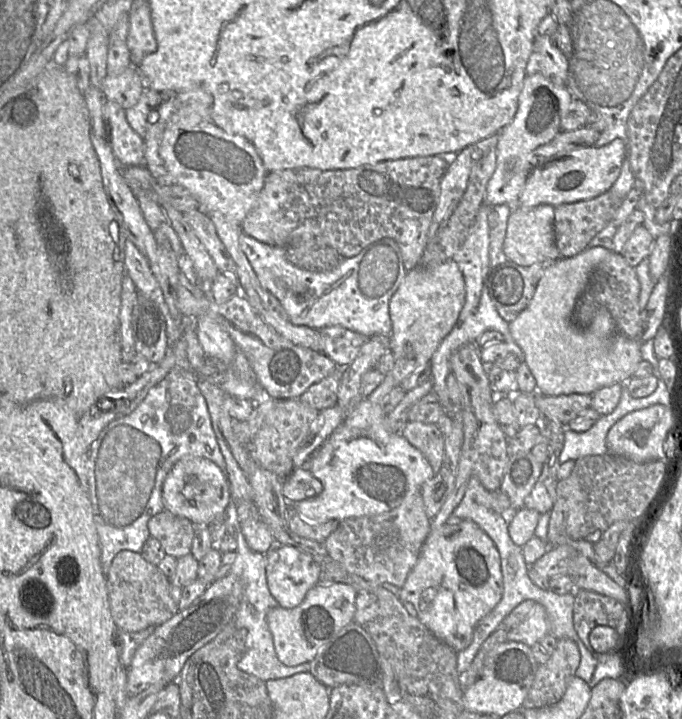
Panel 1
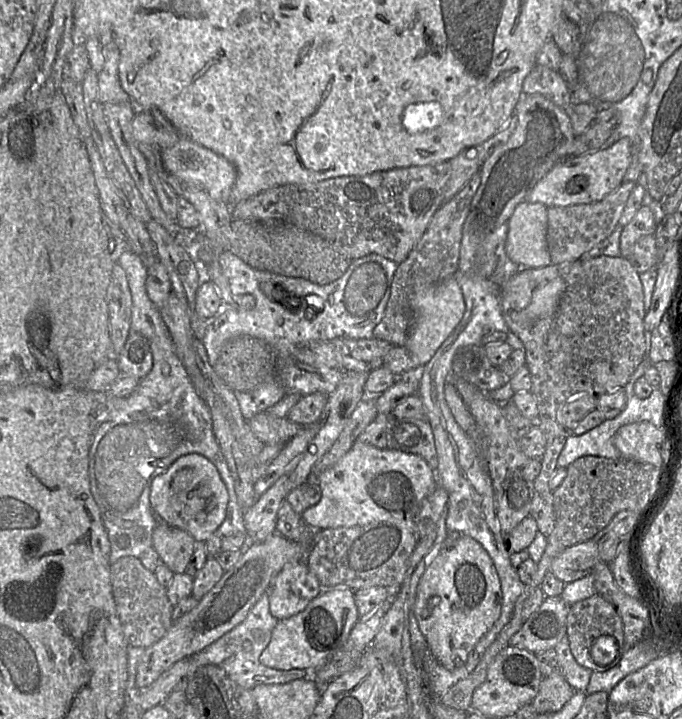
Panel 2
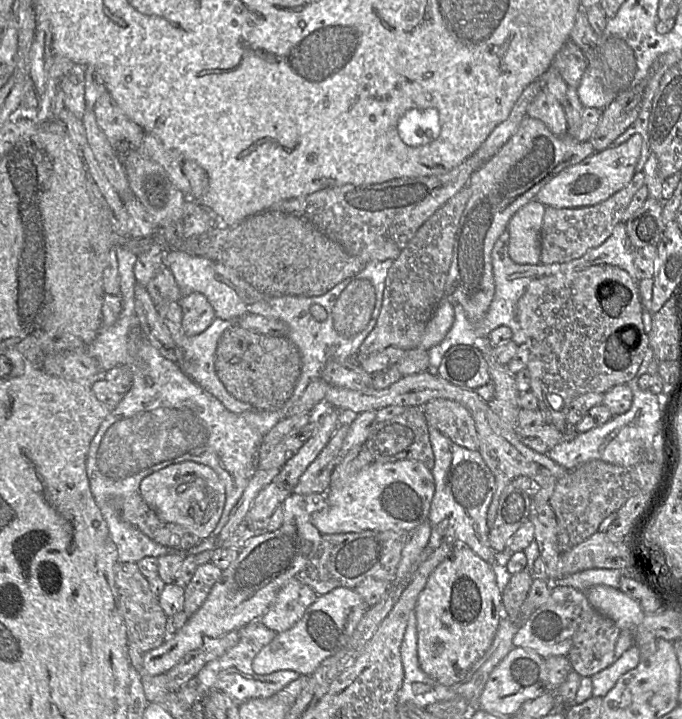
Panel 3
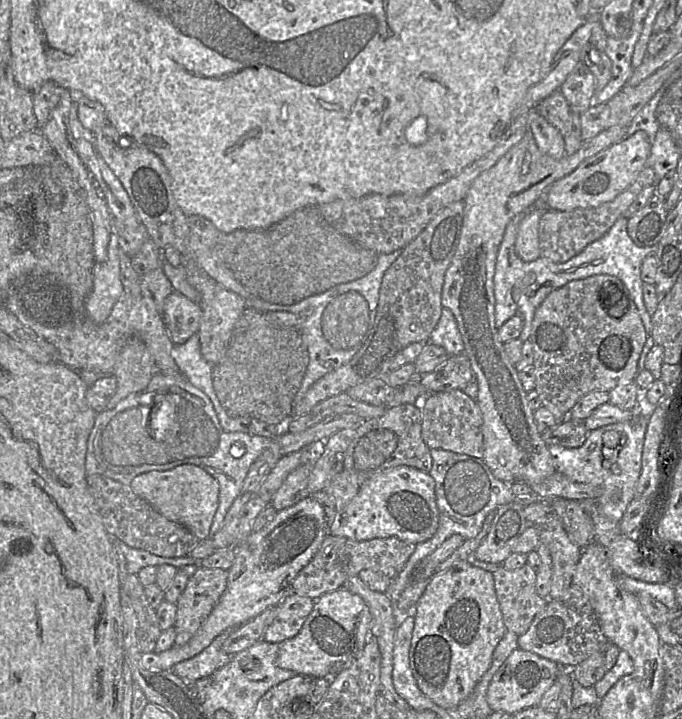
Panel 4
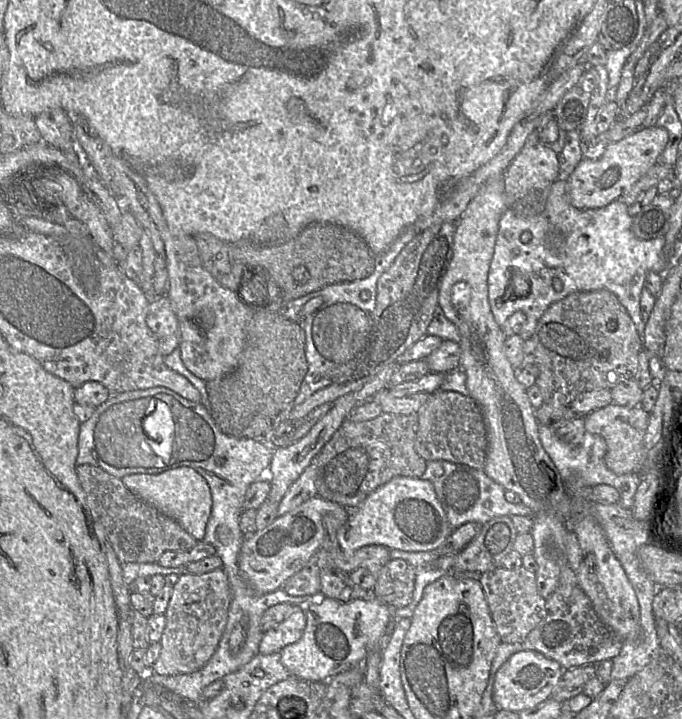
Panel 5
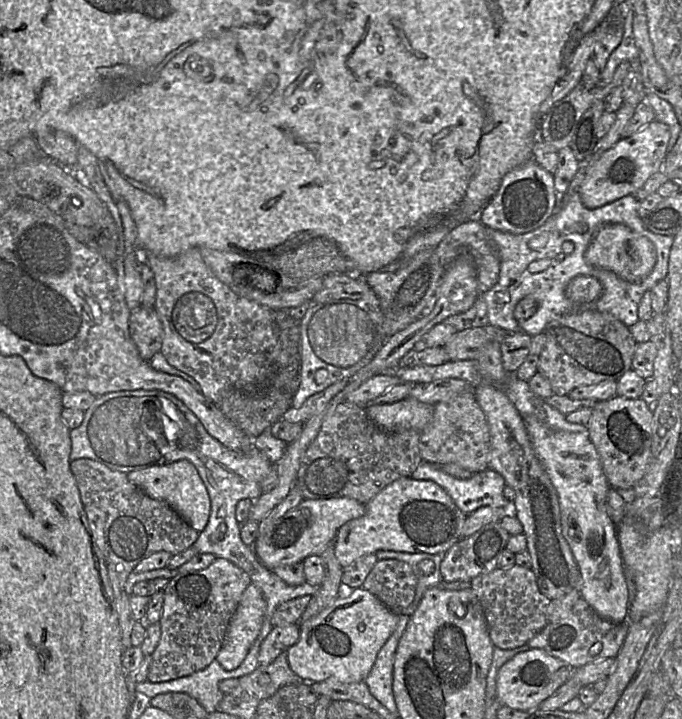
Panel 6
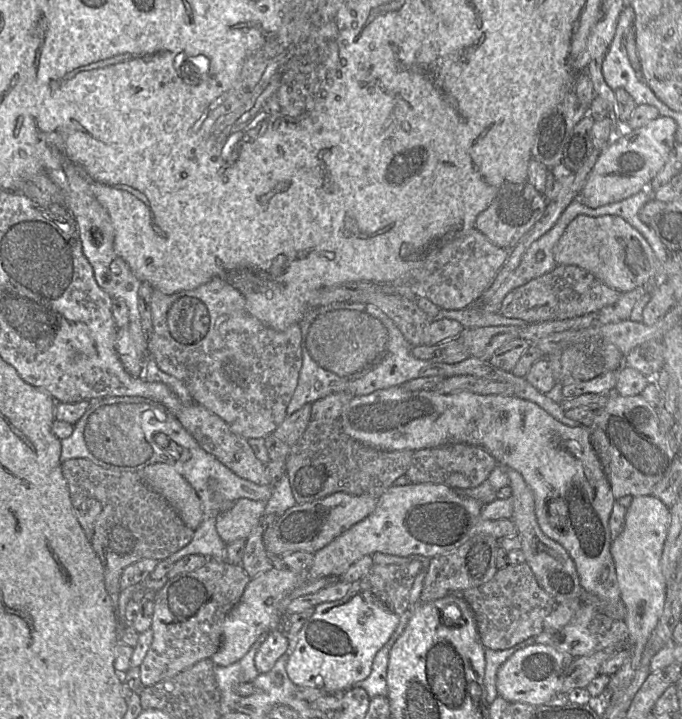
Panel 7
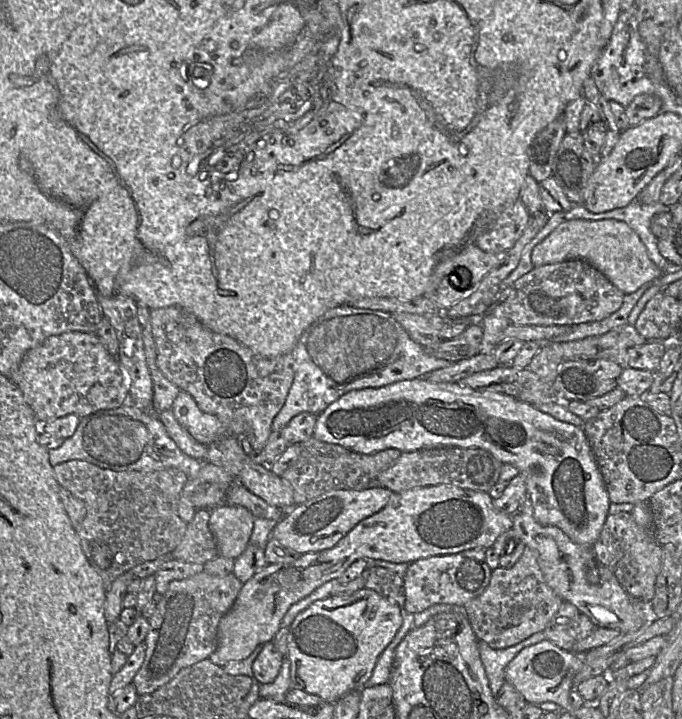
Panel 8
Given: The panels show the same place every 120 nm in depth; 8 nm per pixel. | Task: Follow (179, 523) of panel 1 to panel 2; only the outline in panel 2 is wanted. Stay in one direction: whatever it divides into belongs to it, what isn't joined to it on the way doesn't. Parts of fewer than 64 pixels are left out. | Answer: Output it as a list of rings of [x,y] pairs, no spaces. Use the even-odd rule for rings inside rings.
[[[159,522],[153,530],[152,544],[162,563],[174,574],[179,574],[185,572],[195,539],[185,530]]]

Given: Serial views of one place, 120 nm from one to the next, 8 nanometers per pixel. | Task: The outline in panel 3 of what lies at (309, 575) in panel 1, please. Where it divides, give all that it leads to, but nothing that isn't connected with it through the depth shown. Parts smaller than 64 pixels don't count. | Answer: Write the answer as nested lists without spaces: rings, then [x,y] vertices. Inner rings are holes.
[[[294,577],[279,590],[260,621],[276,633],[287,631],[303,617],[317,598],[318,594],[310,586]]]

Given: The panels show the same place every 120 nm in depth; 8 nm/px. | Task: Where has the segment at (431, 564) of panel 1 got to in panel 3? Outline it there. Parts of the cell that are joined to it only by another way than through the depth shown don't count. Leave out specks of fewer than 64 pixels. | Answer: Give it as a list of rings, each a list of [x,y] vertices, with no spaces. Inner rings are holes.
[[[456,545],[431,573],[414,614],[419,666],[444,686],[464,681],[484,656],[503,616],[502,582],[493,567],[467,545]]]

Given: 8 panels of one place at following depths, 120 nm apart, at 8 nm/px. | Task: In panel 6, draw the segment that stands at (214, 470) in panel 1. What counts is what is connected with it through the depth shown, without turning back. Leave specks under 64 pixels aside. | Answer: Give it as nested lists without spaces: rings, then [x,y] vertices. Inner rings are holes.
[[[187,460],[127,473],[128,479],[150,497],[166,502],[193,529],[202,532],[209,520],[211,501],[196,467]]]

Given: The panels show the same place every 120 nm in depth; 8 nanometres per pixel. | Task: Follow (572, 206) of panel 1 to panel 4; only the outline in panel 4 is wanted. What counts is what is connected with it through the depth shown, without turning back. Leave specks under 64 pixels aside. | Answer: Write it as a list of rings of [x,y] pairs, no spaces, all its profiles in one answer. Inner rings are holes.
[[[645,166],[635,181],[615,199],[598,207],[577,208],[570,211],[545,209],[541,215],[538,237],[540,255],[556,263],[563,263],[579,254],[587,245],[601,238],[623,216],[638,194],[649,185],[656,185],[656,175],[650,166]]]

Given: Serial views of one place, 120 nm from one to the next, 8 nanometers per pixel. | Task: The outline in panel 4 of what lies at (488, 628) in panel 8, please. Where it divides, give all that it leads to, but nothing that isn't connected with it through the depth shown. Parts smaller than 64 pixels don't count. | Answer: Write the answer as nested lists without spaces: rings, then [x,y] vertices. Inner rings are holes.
[[[528,564],[516,570],[500,565],[493,572],[495,592],[506,630],[518,636],[529,629],[534,618],[548,603],[548,599],[536,592],[536,574]]]

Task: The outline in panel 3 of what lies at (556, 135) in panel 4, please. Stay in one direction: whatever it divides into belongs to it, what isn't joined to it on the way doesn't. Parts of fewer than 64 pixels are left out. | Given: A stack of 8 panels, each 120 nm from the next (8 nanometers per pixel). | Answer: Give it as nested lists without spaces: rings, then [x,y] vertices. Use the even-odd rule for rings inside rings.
[[[540,91],[529,104],[526,115],[541,120],[555,135],[567,133],[564,107],[550,93]]]

